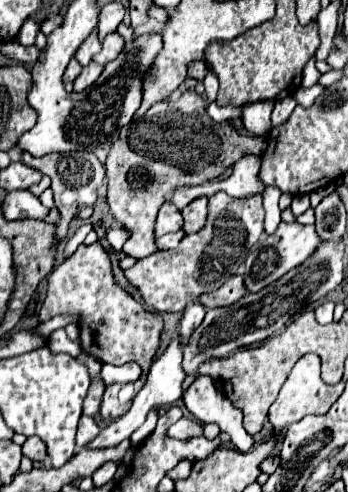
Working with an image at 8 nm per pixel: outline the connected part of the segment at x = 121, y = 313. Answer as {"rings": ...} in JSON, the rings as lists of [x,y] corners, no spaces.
{"rings":[[[99,242],[81,244],[77,252],[69,256],[61,266],[57,266],[49,276],[49,288],[39,312],[39,322],[55,318],[57,314],[77,314],[83,352],[115,366],[121,366],[125,362],[137,362],[141,366],[143,372],[137,382],[115,383],[105,388],[99,416],[103,420],[115,420],[123,416],[133,404],[135,394],[145,384],[149,366],[155,358],[155,352],[159,350],[163,330],[161,314],[147,312],[141,302],[137,302],[127,290],[117,286],[111,268],[111,258]]]}

